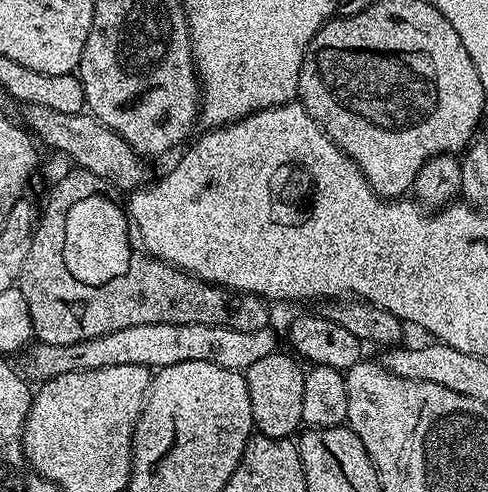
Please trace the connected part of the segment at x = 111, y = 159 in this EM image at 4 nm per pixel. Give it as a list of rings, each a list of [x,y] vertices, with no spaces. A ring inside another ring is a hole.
[[[28,104],[24,111],[24,126],[42,144],[45,142],[54,147],[55,150],[70,155],[77,162],[74,164],[80,170],[95,173],[95,177],[102,184],[104,182],[110,183],[111,186],[122,187],[125,193],[129,193],[146,182],[146,160],[138,155],[137,150],[132,145],[123,141],[123,137],[119,133],[115,133],[107,125],[100,123],[93,115],[88,113],[80,115],[59,113],[50,107],[33,104]]]

